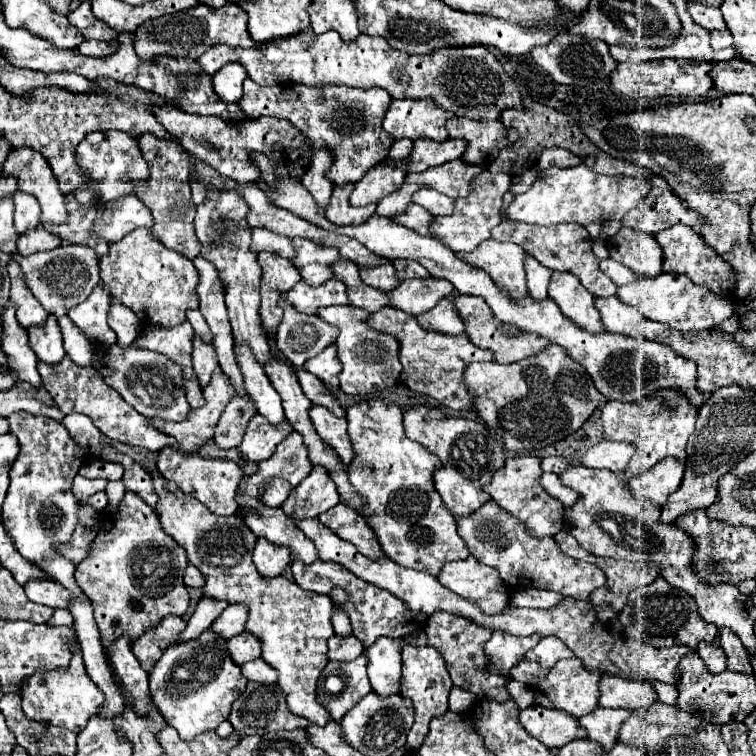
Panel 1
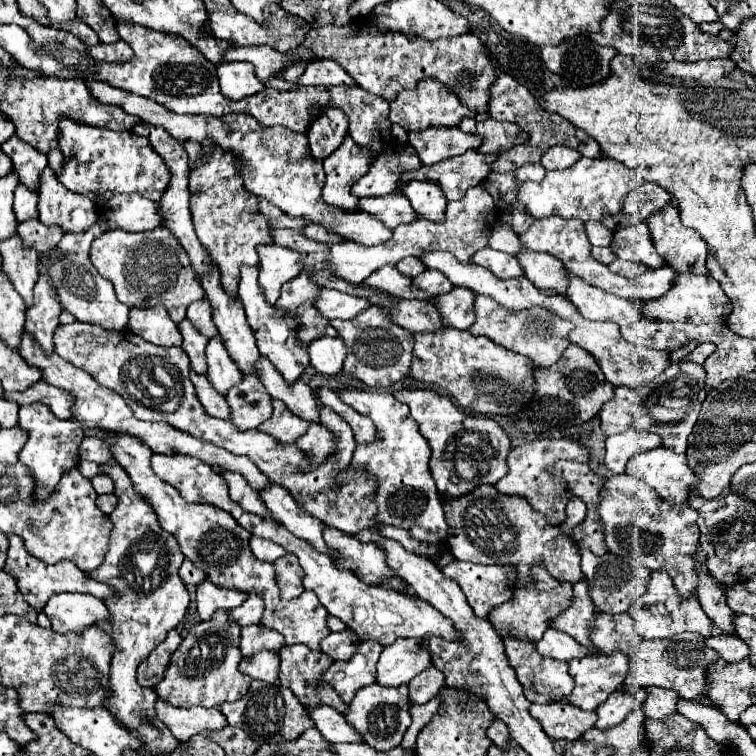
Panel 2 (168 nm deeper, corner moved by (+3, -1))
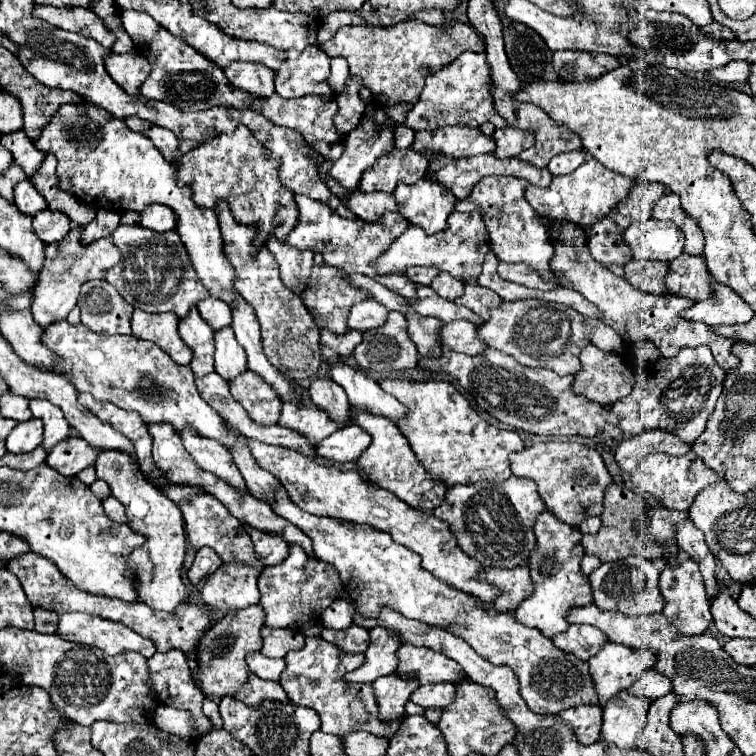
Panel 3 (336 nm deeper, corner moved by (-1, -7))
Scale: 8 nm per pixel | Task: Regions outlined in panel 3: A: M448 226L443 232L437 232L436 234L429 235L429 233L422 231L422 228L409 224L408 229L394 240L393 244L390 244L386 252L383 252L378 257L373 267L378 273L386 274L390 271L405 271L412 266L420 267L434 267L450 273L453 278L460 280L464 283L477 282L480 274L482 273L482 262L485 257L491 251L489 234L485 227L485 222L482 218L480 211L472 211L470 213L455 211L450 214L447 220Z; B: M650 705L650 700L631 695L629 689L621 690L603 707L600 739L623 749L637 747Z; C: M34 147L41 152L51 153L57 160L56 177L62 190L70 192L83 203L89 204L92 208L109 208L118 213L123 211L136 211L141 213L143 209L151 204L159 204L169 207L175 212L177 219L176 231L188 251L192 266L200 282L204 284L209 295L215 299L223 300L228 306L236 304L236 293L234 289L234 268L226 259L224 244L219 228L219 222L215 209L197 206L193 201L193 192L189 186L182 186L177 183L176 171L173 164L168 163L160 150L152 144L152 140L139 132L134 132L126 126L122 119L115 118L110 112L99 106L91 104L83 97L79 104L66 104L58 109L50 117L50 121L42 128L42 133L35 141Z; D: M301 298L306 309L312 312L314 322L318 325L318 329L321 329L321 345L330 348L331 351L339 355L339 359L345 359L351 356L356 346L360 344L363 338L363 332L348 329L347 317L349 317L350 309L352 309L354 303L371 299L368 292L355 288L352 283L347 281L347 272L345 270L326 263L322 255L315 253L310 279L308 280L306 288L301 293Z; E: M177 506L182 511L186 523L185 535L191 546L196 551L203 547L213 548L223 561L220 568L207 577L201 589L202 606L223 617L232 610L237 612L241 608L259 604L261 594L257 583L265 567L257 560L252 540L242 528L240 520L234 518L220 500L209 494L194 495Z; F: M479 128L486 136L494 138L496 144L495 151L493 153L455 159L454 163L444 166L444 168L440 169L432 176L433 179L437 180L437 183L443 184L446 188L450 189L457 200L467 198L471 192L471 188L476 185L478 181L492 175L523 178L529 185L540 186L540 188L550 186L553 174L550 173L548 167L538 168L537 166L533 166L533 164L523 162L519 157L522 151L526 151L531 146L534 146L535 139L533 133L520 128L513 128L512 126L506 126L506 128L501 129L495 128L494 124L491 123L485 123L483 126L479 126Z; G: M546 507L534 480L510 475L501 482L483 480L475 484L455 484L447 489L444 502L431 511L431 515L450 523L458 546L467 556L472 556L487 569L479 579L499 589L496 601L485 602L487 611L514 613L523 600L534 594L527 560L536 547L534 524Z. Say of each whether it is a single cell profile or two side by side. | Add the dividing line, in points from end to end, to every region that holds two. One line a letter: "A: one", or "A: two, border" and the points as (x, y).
A: one
B: one
C: one
D: two, border (347, 328), (342, 334), (336, 334), (325, 327), (321, 329)
E: two, border (223, 563), (245, 563), (261, 570)
F: two, border (492, 153), (500, 158), (518, 157)
G: two, border (526, 563), (510, 568), (492, 567), (487, 570)

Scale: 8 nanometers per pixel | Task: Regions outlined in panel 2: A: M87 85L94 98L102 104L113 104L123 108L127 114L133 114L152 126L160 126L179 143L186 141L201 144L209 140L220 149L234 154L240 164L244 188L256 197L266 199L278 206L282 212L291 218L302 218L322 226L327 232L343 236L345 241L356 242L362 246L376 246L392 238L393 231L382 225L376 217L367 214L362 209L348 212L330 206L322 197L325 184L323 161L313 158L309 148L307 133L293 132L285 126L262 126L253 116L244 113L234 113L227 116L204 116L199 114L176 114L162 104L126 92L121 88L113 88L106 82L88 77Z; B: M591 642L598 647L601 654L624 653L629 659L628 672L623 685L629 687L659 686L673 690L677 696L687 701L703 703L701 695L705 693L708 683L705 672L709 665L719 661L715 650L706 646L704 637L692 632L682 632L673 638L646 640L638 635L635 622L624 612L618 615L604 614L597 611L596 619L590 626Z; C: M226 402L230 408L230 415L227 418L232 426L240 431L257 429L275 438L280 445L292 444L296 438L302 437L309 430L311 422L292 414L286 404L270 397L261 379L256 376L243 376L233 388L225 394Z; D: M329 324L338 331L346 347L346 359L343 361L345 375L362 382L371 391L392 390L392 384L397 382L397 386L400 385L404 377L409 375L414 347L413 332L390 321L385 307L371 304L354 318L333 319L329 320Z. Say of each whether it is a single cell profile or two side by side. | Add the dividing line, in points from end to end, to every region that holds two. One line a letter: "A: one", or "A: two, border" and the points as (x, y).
A: one
B: one
C: two, border (273, 399), (270, 402), (271, 414), (256, 428)
D: one

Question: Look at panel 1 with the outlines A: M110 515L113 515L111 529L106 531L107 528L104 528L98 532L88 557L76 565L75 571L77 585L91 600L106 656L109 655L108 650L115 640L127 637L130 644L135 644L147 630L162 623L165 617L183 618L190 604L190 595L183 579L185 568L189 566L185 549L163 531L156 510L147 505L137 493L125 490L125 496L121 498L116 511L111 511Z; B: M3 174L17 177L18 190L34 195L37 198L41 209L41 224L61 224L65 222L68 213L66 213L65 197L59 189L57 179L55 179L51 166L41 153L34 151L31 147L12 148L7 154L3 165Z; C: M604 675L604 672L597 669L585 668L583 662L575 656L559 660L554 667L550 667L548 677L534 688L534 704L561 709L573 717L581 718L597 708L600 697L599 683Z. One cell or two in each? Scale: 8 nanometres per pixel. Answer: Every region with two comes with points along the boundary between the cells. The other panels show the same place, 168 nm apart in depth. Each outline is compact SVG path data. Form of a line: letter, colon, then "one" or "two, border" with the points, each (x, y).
A: one
B: one
C: one

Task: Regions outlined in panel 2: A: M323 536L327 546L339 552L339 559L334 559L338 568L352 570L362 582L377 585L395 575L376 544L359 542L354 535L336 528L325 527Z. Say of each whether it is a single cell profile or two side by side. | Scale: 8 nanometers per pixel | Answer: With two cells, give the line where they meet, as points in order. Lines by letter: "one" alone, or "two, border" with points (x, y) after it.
A: one

